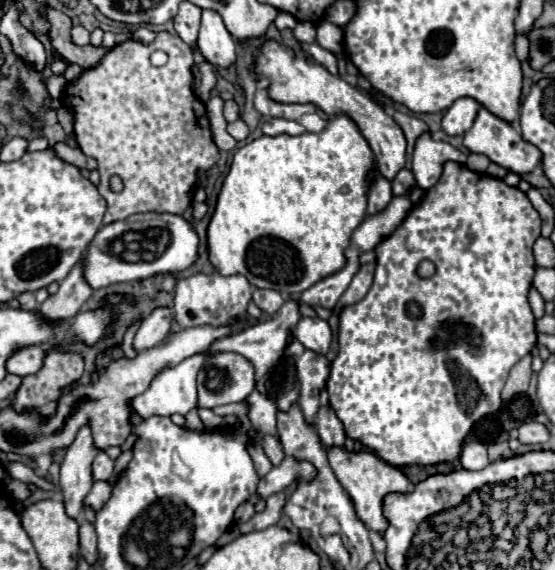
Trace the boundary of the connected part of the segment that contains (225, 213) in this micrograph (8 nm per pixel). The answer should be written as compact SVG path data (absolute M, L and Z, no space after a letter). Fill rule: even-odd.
M348 115L328 119L328 125L320 133L302 133L298 137L262 135L246 143L232 159L208 225L208 253L212 265L222 275L244 275L254 287L274 289L282 295L304 293L320 279L344 267L344 251L350 245L350 235L366 217L366 199L372 185L370 173L374 169L374 153Z

